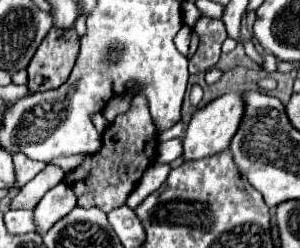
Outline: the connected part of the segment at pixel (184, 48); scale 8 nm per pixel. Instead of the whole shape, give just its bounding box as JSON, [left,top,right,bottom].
[175,24,191,56]

